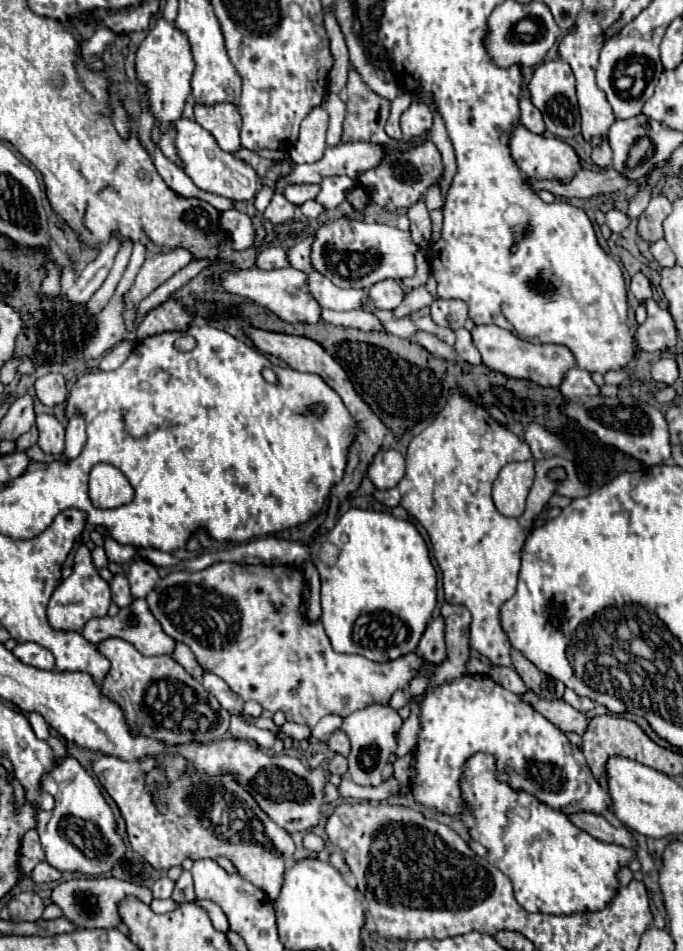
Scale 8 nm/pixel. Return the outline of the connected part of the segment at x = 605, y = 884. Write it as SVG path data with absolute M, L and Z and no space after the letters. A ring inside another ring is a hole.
M476 753L466 761L462 797L476 821L470 829L472 839L490 849L488 861L510 877L516 901L526 911L552 915L598 911L616 895L620 887L616 871L628 865L634 851L590 837L572 825L564 813L496 781L494 759L490 755Z

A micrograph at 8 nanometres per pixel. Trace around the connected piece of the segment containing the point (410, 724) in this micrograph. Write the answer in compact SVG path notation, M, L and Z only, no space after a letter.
M414 697L410 701L410 707L412 707L412 713L410 717L402 723L400 731L396 733L396 739L398 739L398 747L394 751L396 757L404 757L408 755L414 747L416 747L416 733L420 729L420 723L418 723L418 703L420 703L420 697Z

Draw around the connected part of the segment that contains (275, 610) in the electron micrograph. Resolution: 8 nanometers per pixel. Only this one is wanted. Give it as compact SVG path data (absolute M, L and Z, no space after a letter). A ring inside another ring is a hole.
M218 561L202 571L172 571L148 593L146 601L164 633L174 641L186 643L202 669L222 677L242 701L256 701L264 709L282 711L288 721L308 725L310 729L330 713L348 717L372 703L388 703L396 689L406 689L410 677L420 669L416 653L396 661L372 663L360 655L336 653L324 633L322 621L308 623L300 613L304 575L288 565L240 565Z

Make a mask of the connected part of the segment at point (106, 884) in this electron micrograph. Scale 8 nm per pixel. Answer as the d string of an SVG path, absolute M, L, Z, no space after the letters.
M84 877L84 879L72 879L72 881L62 881L54 891L52 891L52 903L60 905L66 919L70 919L78 929L94 929L94 927L118 927L120 917L118 917L118 901L124 899L126 895L136 895L140 901L146 905L152 903L152 891L148 887L138 887L128 881L120 881L114 877Z

